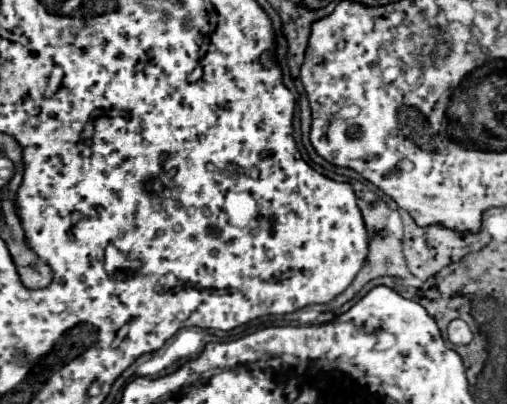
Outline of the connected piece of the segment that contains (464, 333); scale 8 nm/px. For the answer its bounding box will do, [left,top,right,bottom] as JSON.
[448,320,472,344]

